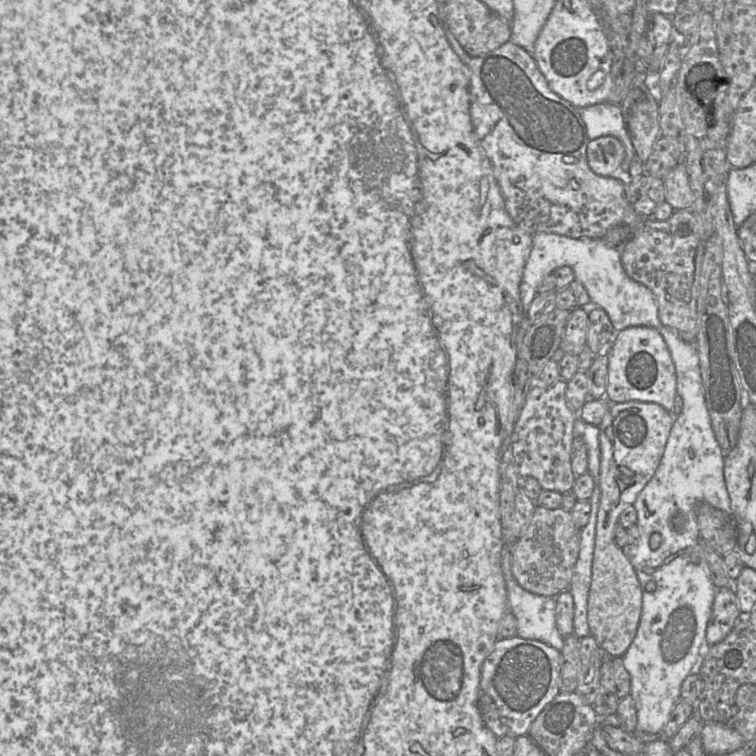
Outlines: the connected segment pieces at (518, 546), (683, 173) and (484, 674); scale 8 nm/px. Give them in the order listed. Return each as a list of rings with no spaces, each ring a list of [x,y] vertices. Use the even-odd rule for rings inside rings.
[[[536,506],[525,533],[511,548],[506,548],[511,553],[511,569],[517,583],[531,593],[548,597],[569,589],[580,550],[580,531],[571,512]]]
[[[678,163],[663,179],[665,201],[674,210],[691,209],[694,194],[690,187],[687,169],[684,163]]]
[[[517,635],[499,638],[481,668],[477,707],[487,728],[498,738],[528,734],[532,722],[560,693],[562,663],[561,651],[542,641]]]

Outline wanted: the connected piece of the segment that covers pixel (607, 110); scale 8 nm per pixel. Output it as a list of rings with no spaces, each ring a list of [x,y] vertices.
[[[610,102],[599,103],[584,108],[578,108],[586,125],[588,138],[594,140],[600,136],[614,136],[625,148],[625,159],[620,169],[629,172],[631,161],[636,156],[622,108]]]

